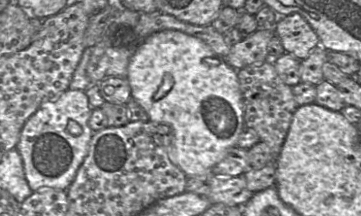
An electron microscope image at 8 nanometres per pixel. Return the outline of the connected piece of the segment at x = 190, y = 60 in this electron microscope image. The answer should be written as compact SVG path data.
M162 30L153 33L143 41L131 57L128 64L126 79L130 85L131 99L134 99L144 109L149 120L155 123L167 124L172 128L172 144L169 144L169 157L170 160L178 168L180 168L187 177L211 173L212 168L225 157L228 150L236 147L239 135L244 129L243 99L237 70L232 68L225 61L225 58L216 54L202 40L177 30Z

